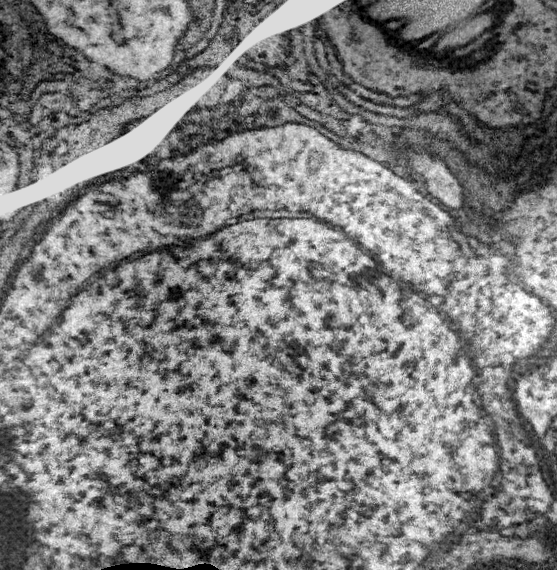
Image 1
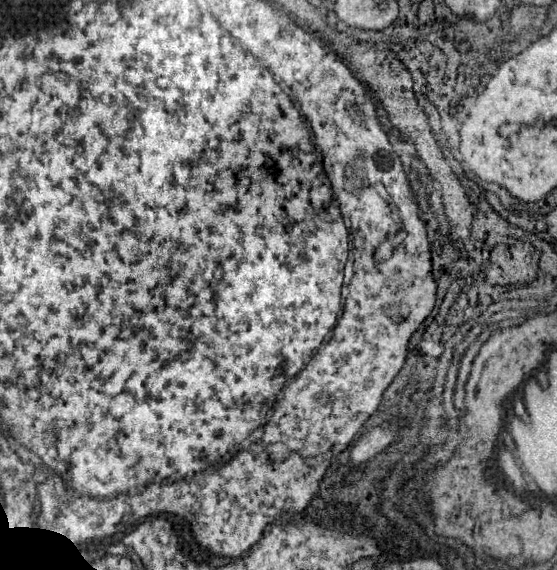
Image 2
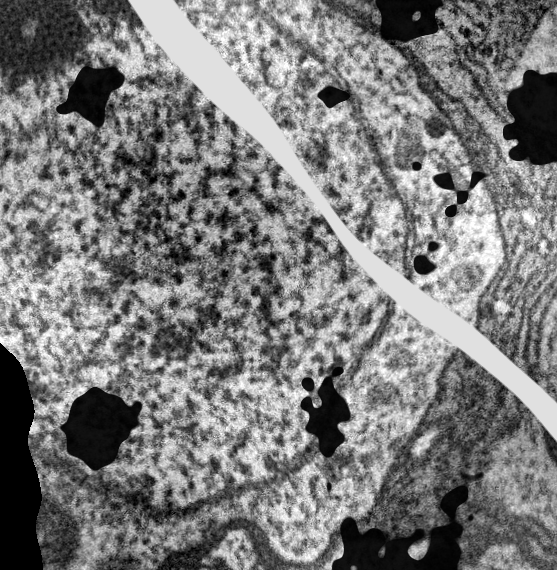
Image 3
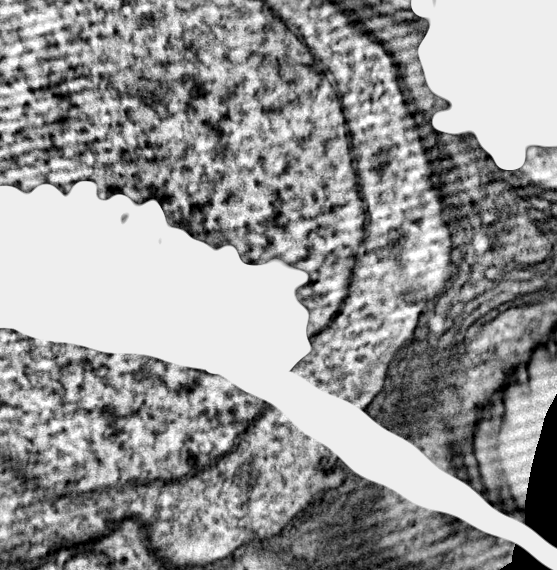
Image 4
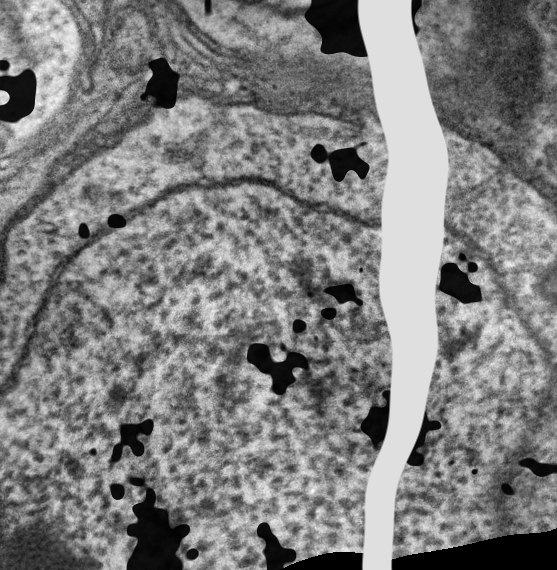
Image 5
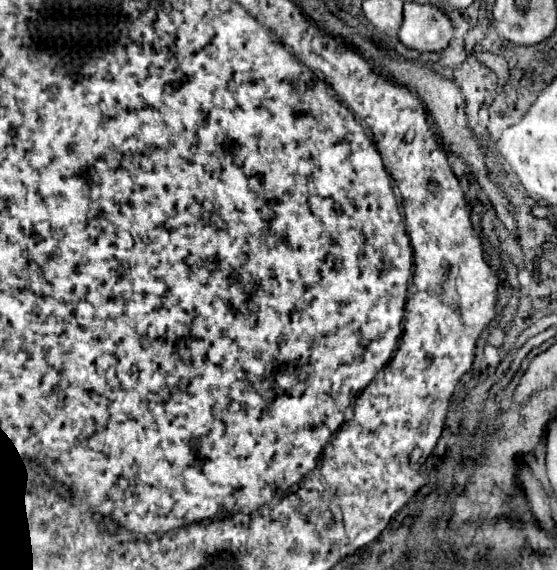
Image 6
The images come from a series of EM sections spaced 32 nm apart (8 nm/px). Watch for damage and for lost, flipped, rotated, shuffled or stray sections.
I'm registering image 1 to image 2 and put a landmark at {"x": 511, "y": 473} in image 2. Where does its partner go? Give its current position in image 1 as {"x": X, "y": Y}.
{"x": 480, "y": 54}

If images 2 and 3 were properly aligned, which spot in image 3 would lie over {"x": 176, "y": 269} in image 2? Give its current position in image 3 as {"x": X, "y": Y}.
{"x": 222, "y": 280}

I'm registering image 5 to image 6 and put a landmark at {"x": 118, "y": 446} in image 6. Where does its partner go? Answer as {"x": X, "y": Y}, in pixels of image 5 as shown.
{"x": 470, "y": 420}

